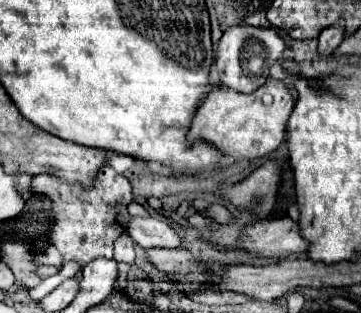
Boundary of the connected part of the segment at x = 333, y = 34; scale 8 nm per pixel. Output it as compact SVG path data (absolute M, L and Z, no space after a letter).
M339 25L339 27L333 27L333 29L325 29L325 31L321 31L321 35L319 35L319 53L321 53L321 57L329 57L331 53L333 53L333 49L343 41L343 27Z

